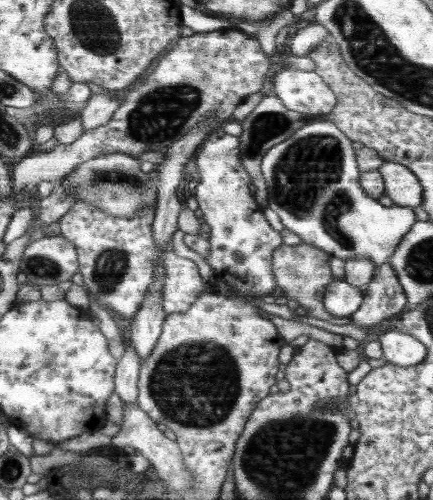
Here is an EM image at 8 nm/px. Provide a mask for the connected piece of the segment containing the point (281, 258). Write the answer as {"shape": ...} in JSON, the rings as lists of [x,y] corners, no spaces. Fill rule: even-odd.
{"shape":[[[282,243],[272,254],[273,275],[276,279],[276,286],[282,287],[287,300],[296,300],[300,306],[306,309],[306,315],[320,320],[325,320],[337,325],[352,323],[352,317],[337,317],[331,315],[324,308],[323,298],[328,284],[333,281],[331,274],[331,254],[325,253],[310,243],[302,243],[294,246]]]}

